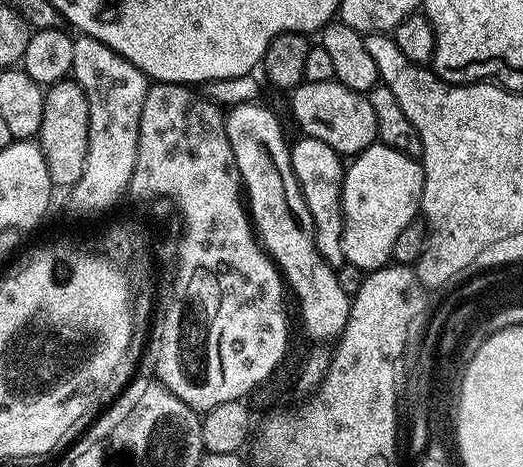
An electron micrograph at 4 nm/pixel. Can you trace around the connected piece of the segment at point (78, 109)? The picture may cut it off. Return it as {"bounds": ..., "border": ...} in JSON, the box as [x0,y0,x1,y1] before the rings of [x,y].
{"bounds":[37,79,89,187],"border":[[[74,79],[58,81],[44,92],[43,98],[45,115],[41,115],[37,143],[43,148],[51,184],[55,187],[74,187],[85,171],[85,155],[89,143],[89,103]]]}

